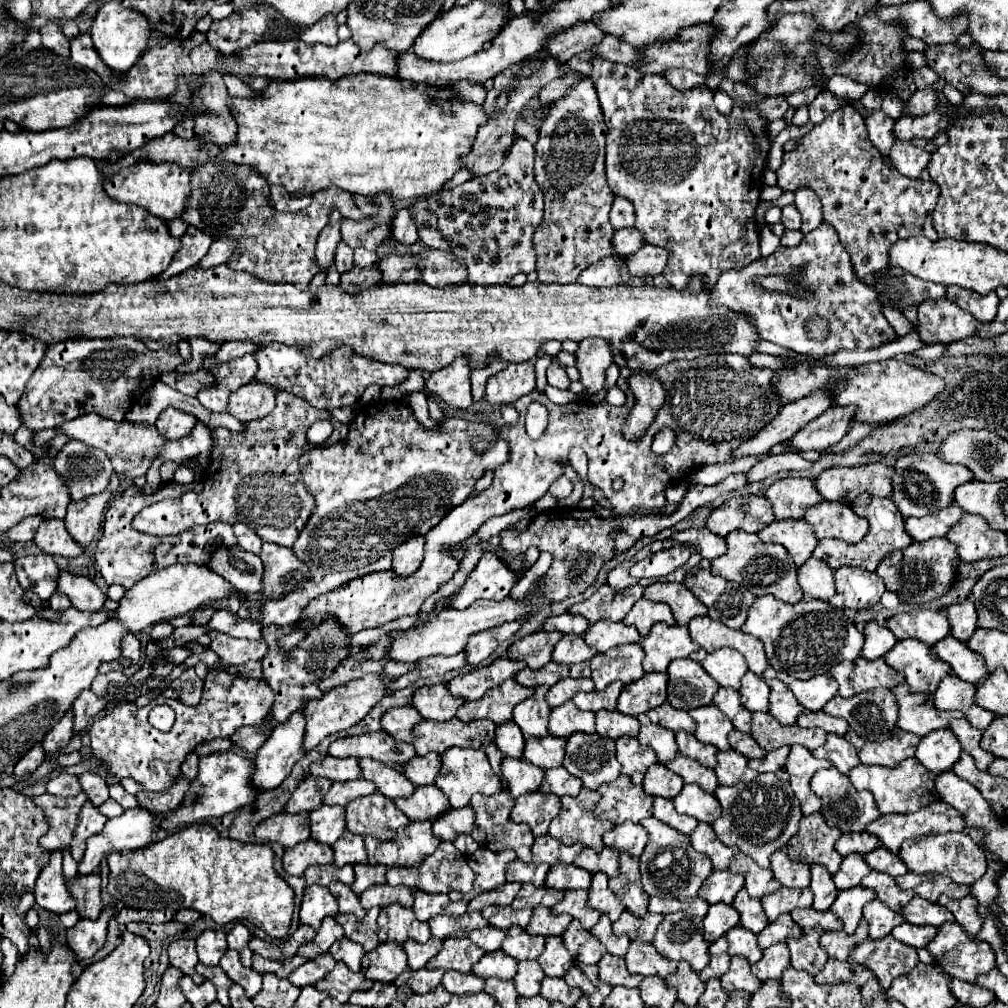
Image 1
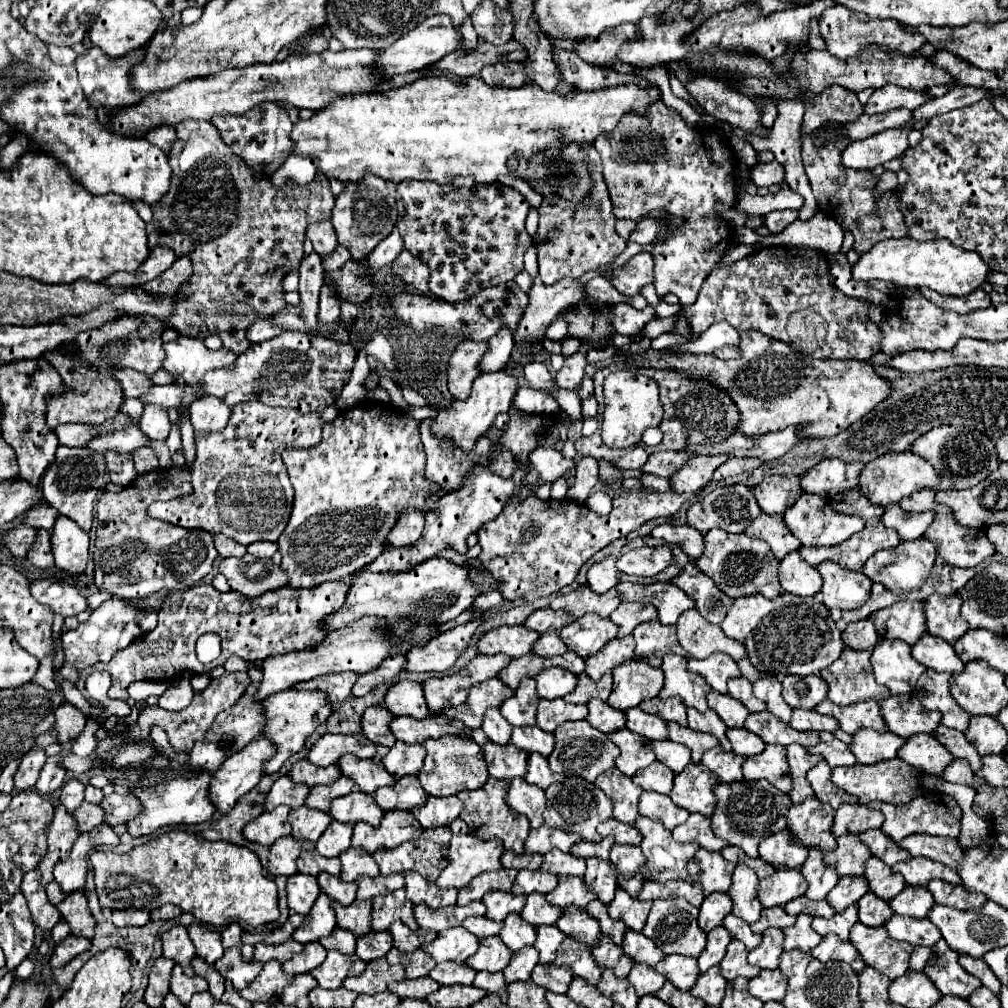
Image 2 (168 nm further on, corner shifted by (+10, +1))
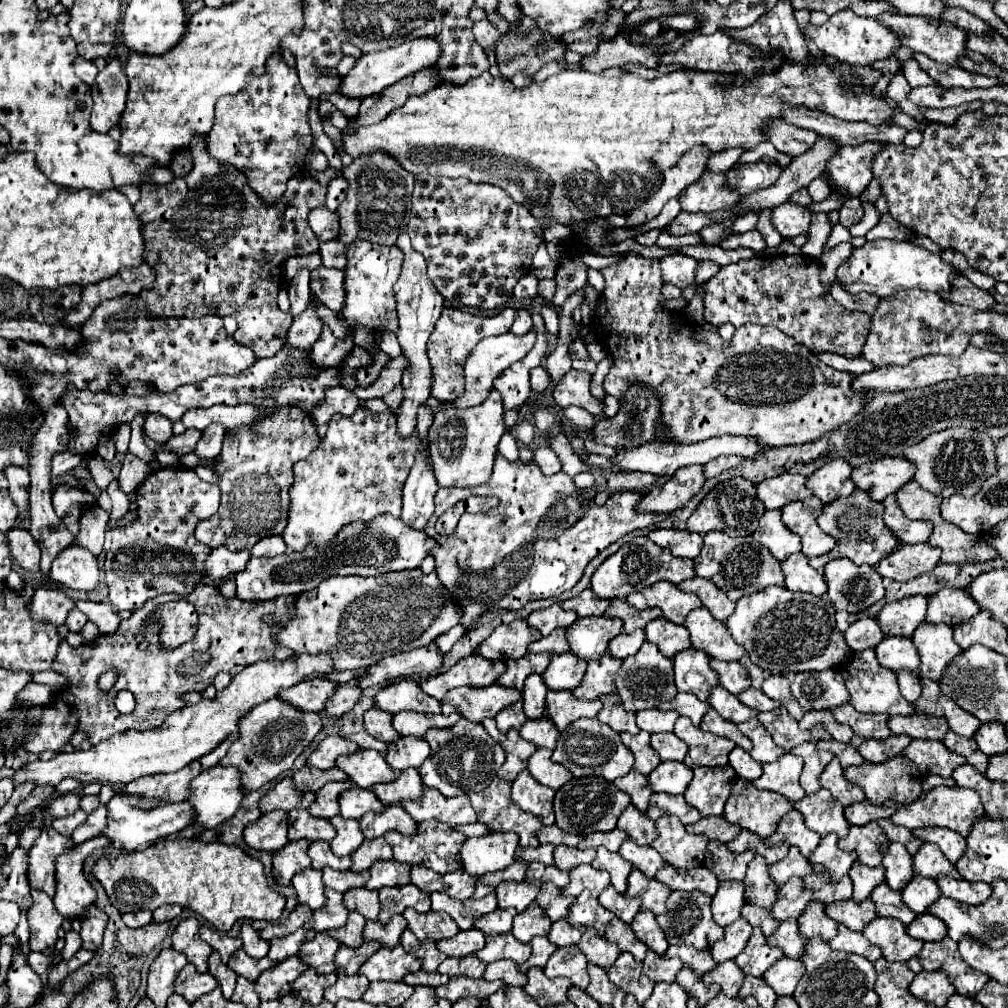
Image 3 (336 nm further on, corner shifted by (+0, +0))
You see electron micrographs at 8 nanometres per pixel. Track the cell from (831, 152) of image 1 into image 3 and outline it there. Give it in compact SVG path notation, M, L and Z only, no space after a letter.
M756 161L756 163L730 169L726 175L728 175L728 183L732 183L732 187L740 191L740 195L750 195L776 183L780 173L782 173L782 167L776 167L776 163Z

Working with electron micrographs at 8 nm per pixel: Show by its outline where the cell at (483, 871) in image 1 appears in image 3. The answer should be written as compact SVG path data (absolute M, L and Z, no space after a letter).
M486 833L482 837L470 837L462 847L462 869L474 877L506 869L514 863L518 847L516 833Z

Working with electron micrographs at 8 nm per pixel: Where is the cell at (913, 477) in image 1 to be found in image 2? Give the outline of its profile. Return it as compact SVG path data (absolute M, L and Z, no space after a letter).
M894 452L894 454L882 454L876 460L868 462L860 474L860 492L878 506L888 506L892 502L900 502L902 498L910 496L914 490L920 488L936 488L940 482L936 470L930 466L930 462L918 458L912 452Z

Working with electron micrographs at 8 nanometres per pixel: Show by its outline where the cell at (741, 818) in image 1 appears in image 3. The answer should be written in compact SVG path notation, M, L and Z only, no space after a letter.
M738 779L726 801L724 817L766 841L776 831L780 819L792 809L792 803L784 795L760 791L750 781Z

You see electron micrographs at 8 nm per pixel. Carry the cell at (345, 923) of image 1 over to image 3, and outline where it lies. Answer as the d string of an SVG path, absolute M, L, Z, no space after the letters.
M364 887L360 891L346 891L344 905L348 911L358 911L368 921L378 921L378 913L380 913L378 891L368 891Z

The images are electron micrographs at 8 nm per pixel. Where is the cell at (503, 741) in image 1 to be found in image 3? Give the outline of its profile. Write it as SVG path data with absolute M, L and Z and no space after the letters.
M516 701L516 703L508 705L508 707L504 707L496 715L496 725L498 725L498 729L500 729L502 735L506 735L508 729L512 729L512 727L516 727L516 729L522 727L524 721L526 721L526 715L522 711L522 701Z

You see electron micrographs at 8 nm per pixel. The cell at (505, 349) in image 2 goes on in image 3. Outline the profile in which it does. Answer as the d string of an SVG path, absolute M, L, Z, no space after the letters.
M520 309L516 313L516 321L514 321L514 325L512 325L510 331L514 335L526 335L528 331L532 331L532 317L530 317L530 313L526 309Z

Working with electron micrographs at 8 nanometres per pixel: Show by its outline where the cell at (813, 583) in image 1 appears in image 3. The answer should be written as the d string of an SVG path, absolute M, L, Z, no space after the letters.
M804 553L790 555L788 561L782 561L782 571L790 591L806 591L818 597L826 593L826 581L822 573L808 565L808 557Z

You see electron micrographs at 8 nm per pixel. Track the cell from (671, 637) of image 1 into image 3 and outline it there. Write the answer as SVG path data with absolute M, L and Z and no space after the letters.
M660 617L650 621L646 627L646 641L654 643L658 647L658 651L666 657L674 657L676 653L690 649L690 637L688 637L688 629L684 625L676 625L670 623L668 619Z

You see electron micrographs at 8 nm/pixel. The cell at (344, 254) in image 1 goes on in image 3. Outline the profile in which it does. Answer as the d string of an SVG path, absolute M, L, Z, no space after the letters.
M318 207L310 217L310 227L314 231L314 235L318 237L318 241L330 241L330 239L338 239L340 229L338 229L338 219L336 219L336 211L330 211L328 207Z

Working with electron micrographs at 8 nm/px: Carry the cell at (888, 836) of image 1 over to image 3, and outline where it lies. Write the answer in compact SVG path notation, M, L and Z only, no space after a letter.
M936 787L924 795L920 795L918 801L910 805L898 805L896 803L896 813L890 817L892 823L908 827L908 829L922 829L922 827L948 827L962 837L968 837L972 825L984 815L984 807L980 803L980 797L972 789L964 787Z

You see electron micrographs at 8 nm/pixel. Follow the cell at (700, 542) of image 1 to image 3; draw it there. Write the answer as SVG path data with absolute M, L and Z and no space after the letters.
M652 529L648 533L648 539L654 541L660 547L666 547L672 551L674 557L688 557L694 559L702 551L702 537L692 531L680 531L680 529Z

